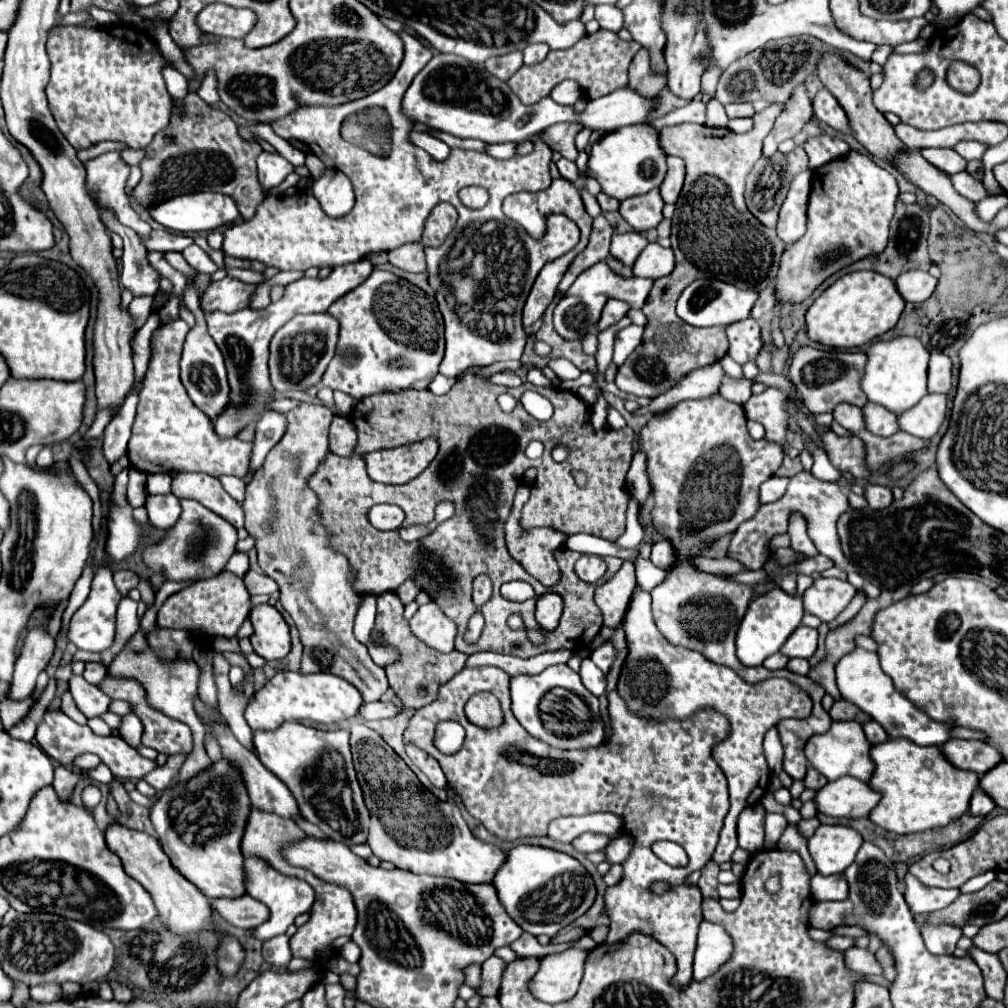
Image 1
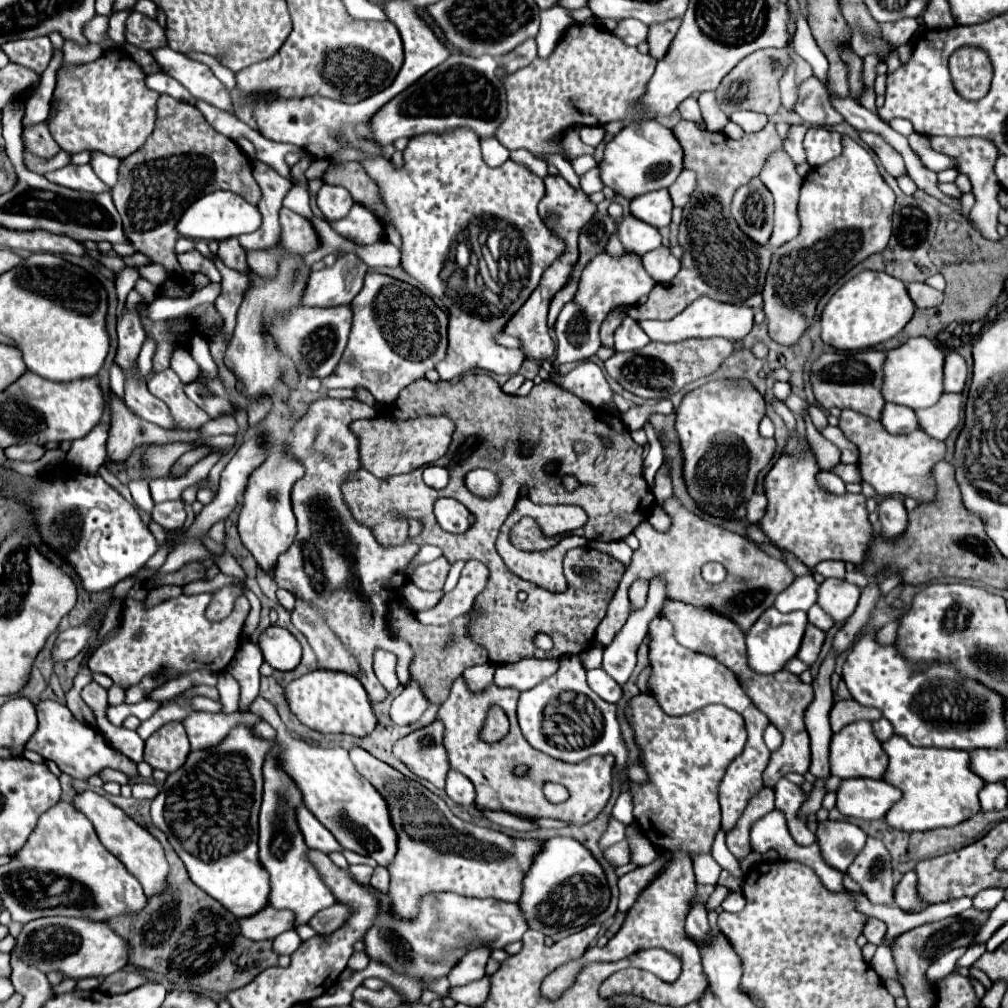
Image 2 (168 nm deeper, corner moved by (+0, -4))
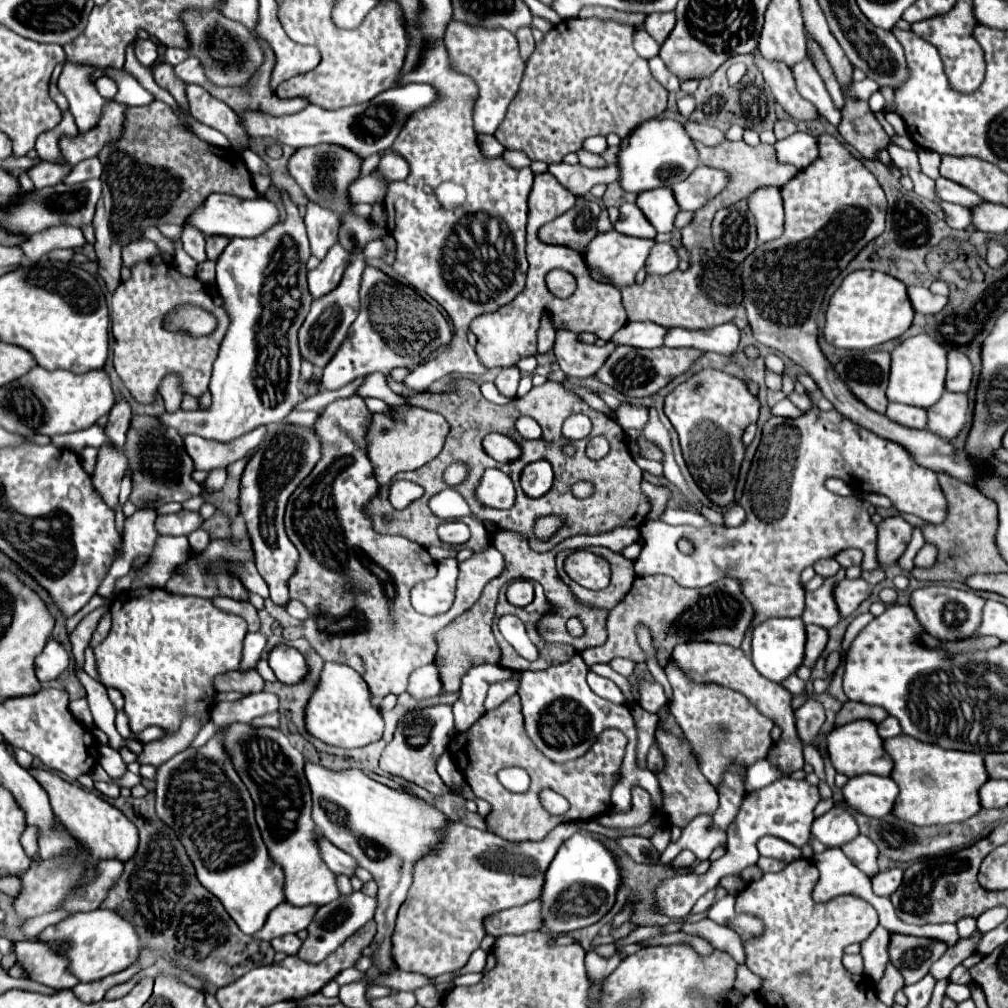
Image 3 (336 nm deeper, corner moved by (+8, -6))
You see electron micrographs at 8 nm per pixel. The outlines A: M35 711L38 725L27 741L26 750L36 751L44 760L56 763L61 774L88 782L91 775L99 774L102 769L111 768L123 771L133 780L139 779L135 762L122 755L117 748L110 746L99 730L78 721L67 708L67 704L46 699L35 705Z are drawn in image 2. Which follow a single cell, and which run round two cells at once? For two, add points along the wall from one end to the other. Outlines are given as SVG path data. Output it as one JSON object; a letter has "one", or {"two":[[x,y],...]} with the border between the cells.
{"A":"one"}

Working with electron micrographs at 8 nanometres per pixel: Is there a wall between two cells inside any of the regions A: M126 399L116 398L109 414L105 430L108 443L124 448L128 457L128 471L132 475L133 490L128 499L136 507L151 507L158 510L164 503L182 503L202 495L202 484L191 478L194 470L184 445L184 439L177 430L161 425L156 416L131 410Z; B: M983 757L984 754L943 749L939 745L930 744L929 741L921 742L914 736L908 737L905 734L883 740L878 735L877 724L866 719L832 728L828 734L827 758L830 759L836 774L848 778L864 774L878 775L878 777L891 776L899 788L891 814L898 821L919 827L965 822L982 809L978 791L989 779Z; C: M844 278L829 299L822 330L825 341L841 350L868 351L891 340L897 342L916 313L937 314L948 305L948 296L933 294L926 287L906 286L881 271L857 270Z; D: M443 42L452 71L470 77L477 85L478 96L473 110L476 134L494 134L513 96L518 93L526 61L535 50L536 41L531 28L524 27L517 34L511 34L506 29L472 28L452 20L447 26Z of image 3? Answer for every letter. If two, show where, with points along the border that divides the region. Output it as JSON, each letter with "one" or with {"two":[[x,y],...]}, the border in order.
{"A":{"two":[[136,412],[130,420],[130,427],[126,433],[123,446]]},"B":{"two":[[883,740],[882,747],[892,761],[890,775]]},"C":{"two":[[906,286],[908,301],[916,312]]},"D":{"two":[[514,34],[519,56],[525,62]]}}

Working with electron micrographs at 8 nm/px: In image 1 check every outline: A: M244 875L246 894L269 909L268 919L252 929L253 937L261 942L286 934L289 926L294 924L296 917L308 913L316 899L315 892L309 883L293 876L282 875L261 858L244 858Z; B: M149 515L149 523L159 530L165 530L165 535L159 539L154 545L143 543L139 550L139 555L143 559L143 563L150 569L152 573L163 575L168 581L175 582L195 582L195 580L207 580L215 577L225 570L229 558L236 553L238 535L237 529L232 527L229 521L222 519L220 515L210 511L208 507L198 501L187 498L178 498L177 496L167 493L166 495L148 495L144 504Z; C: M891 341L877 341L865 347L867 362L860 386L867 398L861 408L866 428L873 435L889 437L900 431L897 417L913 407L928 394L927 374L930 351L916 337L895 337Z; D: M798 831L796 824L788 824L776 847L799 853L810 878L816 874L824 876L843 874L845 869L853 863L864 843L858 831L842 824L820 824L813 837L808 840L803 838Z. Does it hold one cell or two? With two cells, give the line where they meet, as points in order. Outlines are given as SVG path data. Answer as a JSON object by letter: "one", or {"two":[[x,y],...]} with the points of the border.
{"A":"one","B":{"two":[[180,498],[180,514],[172,525],[165,530]]},"C":{"two":[[867,402],[880,404],[894,412],[897,416]]},"D":{"two":[[808,840],[807,850],[814,862],[817,873]]}}

